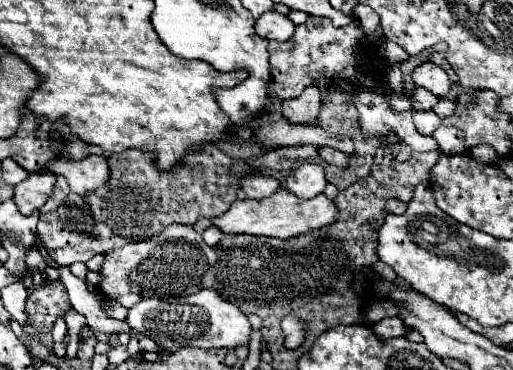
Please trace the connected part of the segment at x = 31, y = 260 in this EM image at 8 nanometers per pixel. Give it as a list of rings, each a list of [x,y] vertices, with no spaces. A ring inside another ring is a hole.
[[[35,245],[31,247],[31,251],[25,251],[25,263],[29,271],[39,271],[41,275],[45,275],[45,261],[41,261],[41,253]]]

